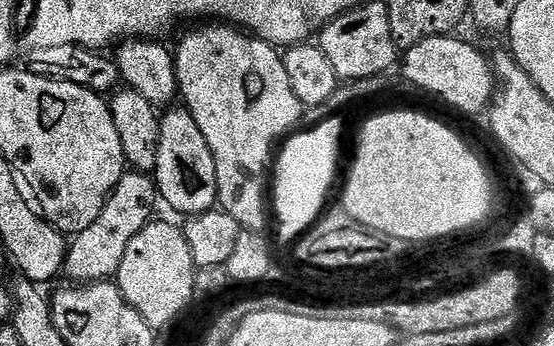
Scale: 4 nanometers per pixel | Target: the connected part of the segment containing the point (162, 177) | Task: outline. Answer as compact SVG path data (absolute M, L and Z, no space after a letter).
M173 107L166 113L169 114L161 117L159 159L153 177L158 194L164 204L166 202L169 208L183 215L182 217L190 218L208 213L218 204L215 155L211 155L211 147L207 147L207 139L203 139L203 131L199 131L188 109Z

